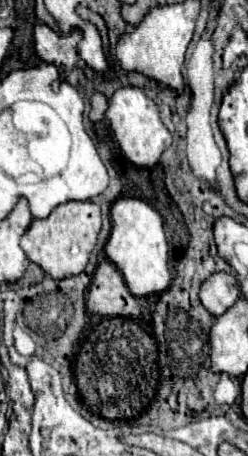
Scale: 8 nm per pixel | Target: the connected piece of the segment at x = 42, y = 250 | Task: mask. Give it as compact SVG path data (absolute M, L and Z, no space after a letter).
M64 202L44 220L34 220L22 238L22 250L54 280L64 280L82 274L88 266L90 252L96 246L100 232L100 206L94 202Z

